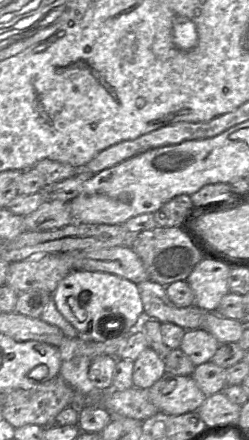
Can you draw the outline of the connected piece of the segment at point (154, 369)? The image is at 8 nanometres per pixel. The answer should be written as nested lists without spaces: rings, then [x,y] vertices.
[[[147,347],[134,361],[133,386],[149,389],[166,374],[166,362],[151,347]]]

